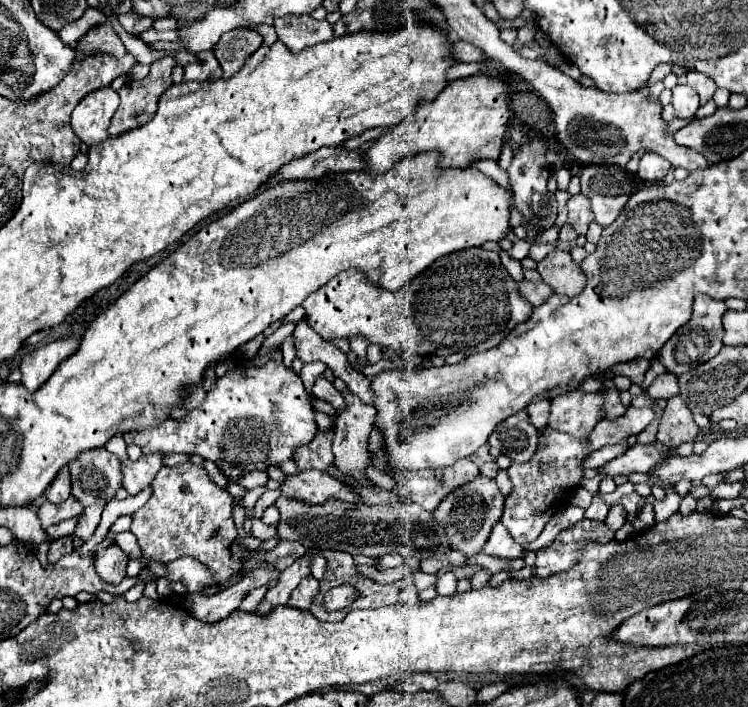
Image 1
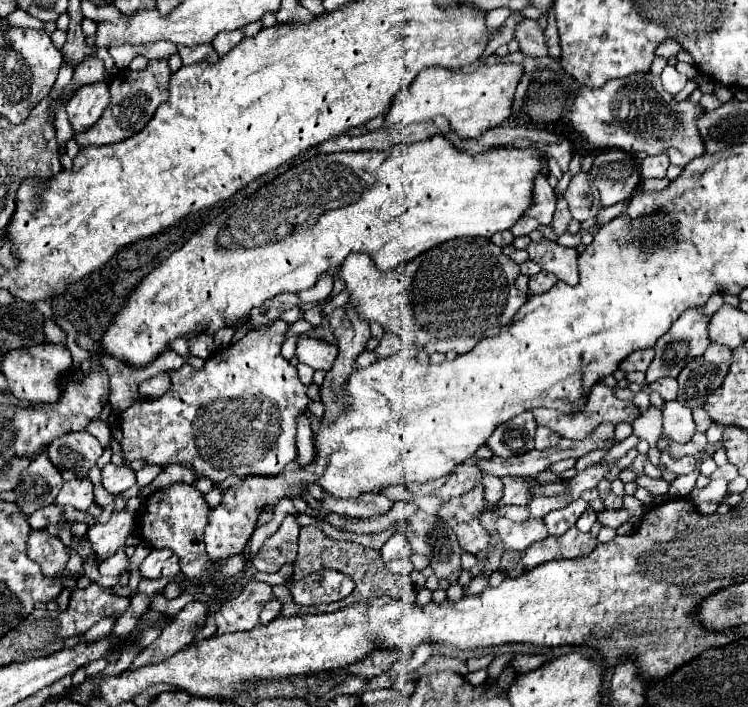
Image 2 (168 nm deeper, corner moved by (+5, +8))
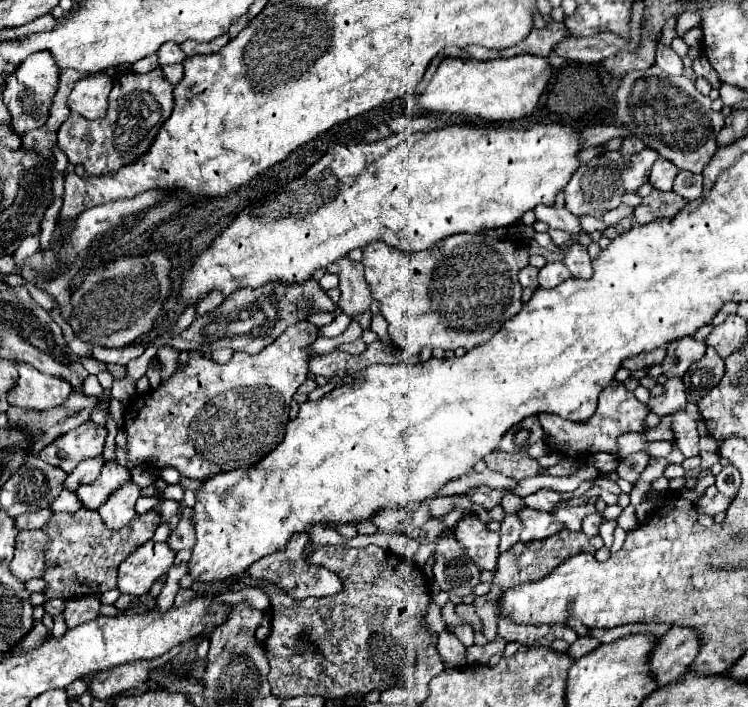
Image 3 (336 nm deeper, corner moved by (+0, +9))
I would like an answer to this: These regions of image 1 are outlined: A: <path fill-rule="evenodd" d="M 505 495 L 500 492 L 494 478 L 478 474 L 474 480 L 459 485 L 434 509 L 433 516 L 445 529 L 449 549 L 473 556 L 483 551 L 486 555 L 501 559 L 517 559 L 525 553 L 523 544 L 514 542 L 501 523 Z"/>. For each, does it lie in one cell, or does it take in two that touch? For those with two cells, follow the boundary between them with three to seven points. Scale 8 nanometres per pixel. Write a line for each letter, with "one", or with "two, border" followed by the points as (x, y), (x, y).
A: two, border (500, 522), (491, 528), (481, 548), (482, 550)

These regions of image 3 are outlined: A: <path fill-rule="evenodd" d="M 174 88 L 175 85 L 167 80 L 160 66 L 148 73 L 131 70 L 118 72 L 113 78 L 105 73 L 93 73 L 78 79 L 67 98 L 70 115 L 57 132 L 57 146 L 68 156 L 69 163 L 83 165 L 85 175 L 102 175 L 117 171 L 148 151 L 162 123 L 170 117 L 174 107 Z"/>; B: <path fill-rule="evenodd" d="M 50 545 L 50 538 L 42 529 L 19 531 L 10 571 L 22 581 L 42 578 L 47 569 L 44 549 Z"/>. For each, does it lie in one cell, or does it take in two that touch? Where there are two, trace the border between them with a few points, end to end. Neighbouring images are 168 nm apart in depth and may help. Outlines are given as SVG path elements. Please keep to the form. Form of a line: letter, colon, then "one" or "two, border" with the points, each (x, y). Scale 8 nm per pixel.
A: two, border (113, 78), (108, 94), (108, 106), (101, 117), (87, 119), (77, 113), (70, 113)
B: one

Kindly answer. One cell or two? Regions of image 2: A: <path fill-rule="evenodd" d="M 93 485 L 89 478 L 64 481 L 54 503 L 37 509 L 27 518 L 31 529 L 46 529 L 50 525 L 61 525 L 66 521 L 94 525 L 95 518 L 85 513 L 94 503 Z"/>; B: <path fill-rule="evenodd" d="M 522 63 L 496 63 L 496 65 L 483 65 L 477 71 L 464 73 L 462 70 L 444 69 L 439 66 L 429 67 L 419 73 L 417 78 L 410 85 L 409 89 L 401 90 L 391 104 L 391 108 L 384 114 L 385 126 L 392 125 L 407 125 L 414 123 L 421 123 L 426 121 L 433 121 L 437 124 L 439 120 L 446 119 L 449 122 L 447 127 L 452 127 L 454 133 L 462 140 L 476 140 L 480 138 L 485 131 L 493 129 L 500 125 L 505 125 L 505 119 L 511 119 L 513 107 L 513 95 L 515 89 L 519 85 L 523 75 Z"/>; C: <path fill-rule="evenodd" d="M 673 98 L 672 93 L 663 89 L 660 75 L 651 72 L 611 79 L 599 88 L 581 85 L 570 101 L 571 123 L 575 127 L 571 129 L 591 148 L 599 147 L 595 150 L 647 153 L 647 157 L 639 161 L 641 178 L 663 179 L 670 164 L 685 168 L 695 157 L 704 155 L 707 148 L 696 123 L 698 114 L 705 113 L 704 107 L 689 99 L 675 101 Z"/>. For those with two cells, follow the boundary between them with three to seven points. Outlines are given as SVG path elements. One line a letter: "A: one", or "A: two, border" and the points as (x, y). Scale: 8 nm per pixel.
A: two, border (54, 502), (70, 505), (84, 512)
B: one
C: two, border (647, 156), (663, 153), (670, 163)

